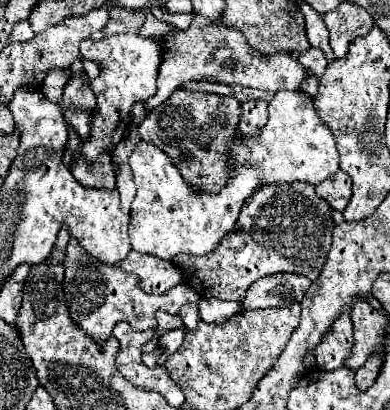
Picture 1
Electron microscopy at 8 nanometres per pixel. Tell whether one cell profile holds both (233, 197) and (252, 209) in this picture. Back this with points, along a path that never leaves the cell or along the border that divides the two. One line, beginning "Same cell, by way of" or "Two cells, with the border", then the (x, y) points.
Two cells, with the border (214, 250), (236, 229), (236, 223), (245, 200), (250, 198), (250, 195), (253, 195), (254, 191), (262, 183), (277, 185), (299, 181)

